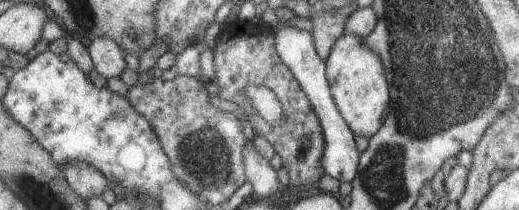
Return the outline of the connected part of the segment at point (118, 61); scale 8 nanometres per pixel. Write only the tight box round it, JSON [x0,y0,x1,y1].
[85,38,125,80]

